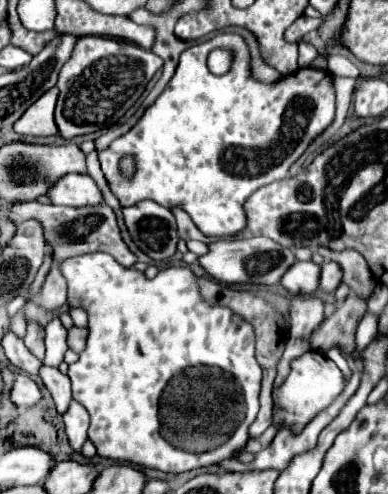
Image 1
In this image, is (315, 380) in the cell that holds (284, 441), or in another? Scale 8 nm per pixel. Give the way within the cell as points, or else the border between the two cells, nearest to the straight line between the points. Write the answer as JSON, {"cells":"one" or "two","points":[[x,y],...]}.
{"cells":"two","points":[[280,430],[288,429],[293,435],[302,433],[302,430],[320,412],[328,409],[341,396],[341,393],[345,390],[347,379]]}

